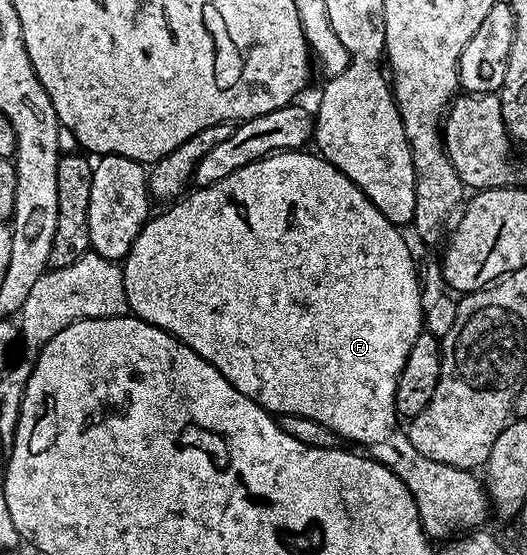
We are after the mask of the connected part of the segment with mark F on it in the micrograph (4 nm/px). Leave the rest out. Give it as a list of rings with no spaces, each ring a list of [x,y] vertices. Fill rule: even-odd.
[[[307,150],[298,151],[284,151],[273,152],[270,156],[262,157],[257,161],[253,161],[247,166],[241,166],[240,169],[234,170],[233,174],[229,174],[227,178],[221,178],[216,184],[205,186],[204,188],[195,188],[188,191],[182,198],[174,201],[170,206],[164,210],[160,216],[152,215],[144,224],[143,229],[137,234],[137,238],[133,242],[133,246],[129,250],[126,260],[122,261],[121,267],[123,270],[123,281],[125,282],[125,298],[127,299],[128,309],[139,319],[149,322],[153,326],[157,326],[161,330],[165,330],[171,336],[175,336],[182,344],[189,346],[201,358],[205,358],[214,366],[227,381],[233,385],[237,390],[241,390],[241,394],[245,394],[253,402],[257,402],[262,408],[266,408],[272,414],[279,416],[300,416],[301,418],[313,418],[313,422],[321,422],[321,426],[325,426],[331,432],[335,433],[336,437],[347,440],[352,440],[355,444],[364,444],[366,451],[370,453],[374,459],[378,460],[380,464],[384,464],[386,468],[391,468],[397,474],[397,478],[401,478],[401,482],[405,482],[405,486],[410,490],[411,496],[415,500],[420,513],[420,520],[423,523],[424,531],[428,537],[436,538],[435,536],[443,536],[442,538],[454,538],[462,533],[472,530],[479,530],[484,527],[483,524],[487,520],[487,508],[489,512],[489,492],[485,487],[484,481],[479,480],[474,471],[463,470],[457,474],[457,470],[453,466],[445,466],[441,462],[433,462],[429,458],[425,458],[425,454],[421,454],[421,450],[417,450],[417,446],[413,446],[413,442],[409,442],[406,431],[402,427],[395,428],[401,423],[401,417],[395,410],[395,395],[397,394],[397,382],[401,378],[401,370],[405,366],[405,360],[409,358],[409,352],[413,350],[413,344],[417,342],[419,333],[424,331],[423,326],[423,309],[425,307],[424,297],[419,297],[419,276],[415,273],[415,260],[411,257],[411,248],[407,245],[407,240],[402,236],[400,229],[389,220],[370,201],[365,193],[362,192],[349,178],[335,168],[327,160],[319,154],[312,154],[310,156]]]

